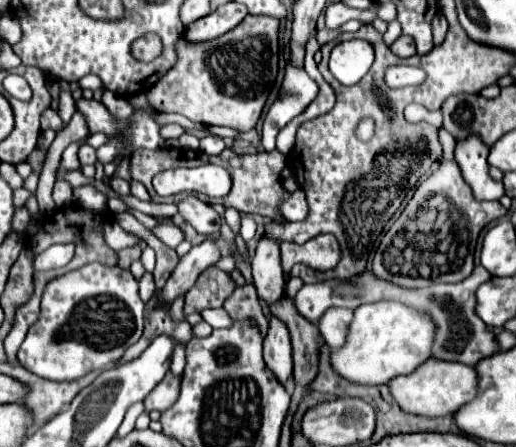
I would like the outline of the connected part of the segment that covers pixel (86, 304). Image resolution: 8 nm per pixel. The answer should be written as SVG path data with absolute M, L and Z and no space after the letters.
M101 263L83 265L81 269L69 271L45 285L39 319L29 327L17 359L27 371L51 381L73 381L93 369L105 369L113 365L125 353L125 349L141 337L143 309L145 303L139 297L139 287L131 271L121 267L105 267Z

